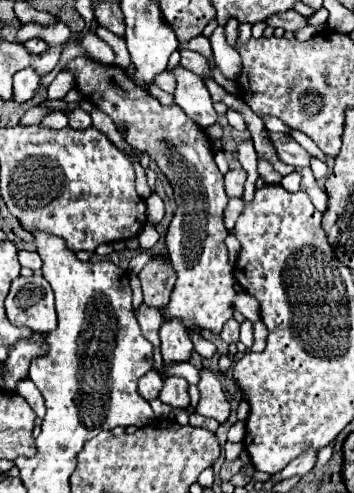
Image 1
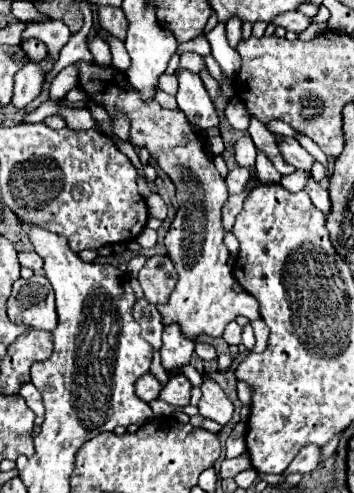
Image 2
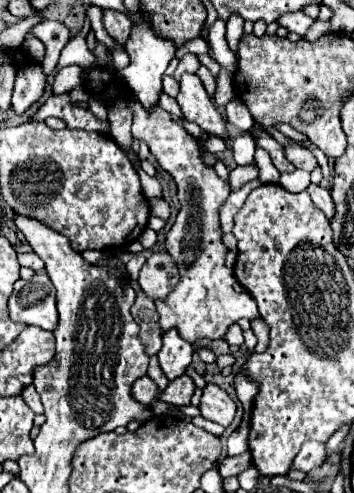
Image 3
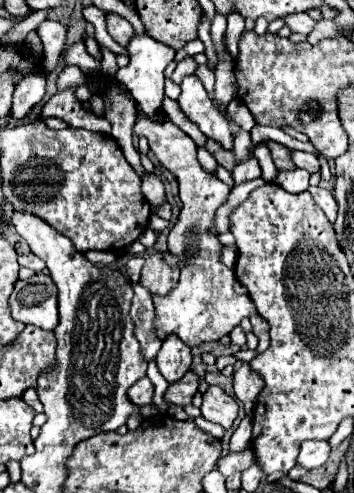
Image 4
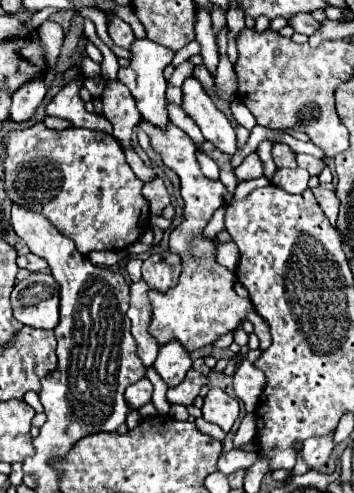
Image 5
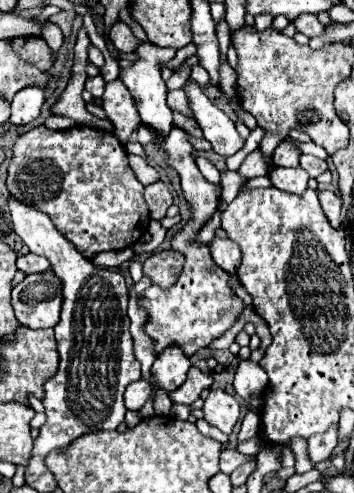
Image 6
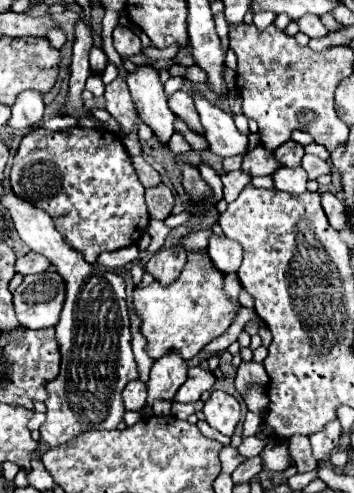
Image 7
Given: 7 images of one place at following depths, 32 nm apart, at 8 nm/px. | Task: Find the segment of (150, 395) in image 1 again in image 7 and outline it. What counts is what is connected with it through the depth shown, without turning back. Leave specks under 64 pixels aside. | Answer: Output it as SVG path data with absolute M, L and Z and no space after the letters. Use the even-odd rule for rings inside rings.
M140 380L130 382L124 392L122 392L122 402L126 410L140 410L146 404L146 392L144 392L146 384Z

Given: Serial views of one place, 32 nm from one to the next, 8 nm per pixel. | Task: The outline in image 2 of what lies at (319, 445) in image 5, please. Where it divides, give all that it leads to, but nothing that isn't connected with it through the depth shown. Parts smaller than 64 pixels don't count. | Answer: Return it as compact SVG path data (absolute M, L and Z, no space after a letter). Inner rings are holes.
M306 444L300 454L292 460L292 464L288 466L288 470L284 472L284 476L288 476L290 472L300 472L300 474L308 474L314 468L318 468L320 464L320 456L322 456L322 448L316 444Z

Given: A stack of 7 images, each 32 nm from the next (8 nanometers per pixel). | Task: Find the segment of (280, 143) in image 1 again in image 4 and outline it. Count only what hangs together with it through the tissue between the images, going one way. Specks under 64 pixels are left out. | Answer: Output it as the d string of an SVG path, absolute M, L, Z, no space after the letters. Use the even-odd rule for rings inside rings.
M292 150L292 160L296 162L296 166L298 166L298 168L306 168L310 174L320 172L320 160L318 160L314 154Z

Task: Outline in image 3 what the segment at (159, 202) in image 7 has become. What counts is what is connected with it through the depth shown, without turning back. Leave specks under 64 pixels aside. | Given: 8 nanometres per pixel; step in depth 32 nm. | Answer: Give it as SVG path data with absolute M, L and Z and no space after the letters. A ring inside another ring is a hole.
M136 160L133 166L137 172L140 172L140 180L142 180L144 196L146 196L148 200L152 200L152 198L162 198L162 184L158 182L158 178L156 178L156 176L148 176L148 174L141 168L139 160Z

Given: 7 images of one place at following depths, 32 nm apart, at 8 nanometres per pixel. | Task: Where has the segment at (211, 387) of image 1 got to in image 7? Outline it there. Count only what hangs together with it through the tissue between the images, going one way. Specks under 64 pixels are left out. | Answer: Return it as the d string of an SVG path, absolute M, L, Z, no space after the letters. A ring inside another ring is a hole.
M220 390L210 394L210 398L204 402L202 412L206 416L206 422L224 436L232 436L240 422L238 400L226 392L220 392Z

